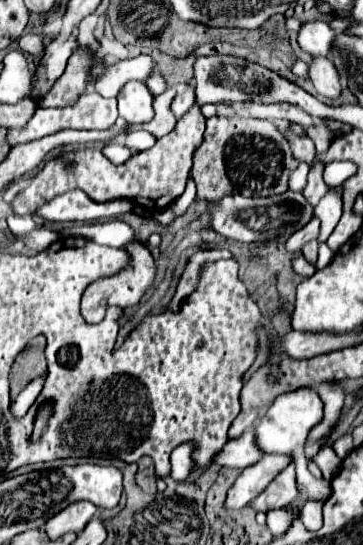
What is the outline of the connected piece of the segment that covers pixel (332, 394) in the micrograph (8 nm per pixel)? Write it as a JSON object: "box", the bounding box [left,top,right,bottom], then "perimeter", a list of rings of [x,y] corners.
{"box":[310,383,344,441],"perimeter":[[[322,383],[322,385],[316,385],[314,391],[318,391],[322,403],[324,403],[324,417],[322,417],[322,423],[318,423],[318,427],[312,427],[310,431],[310,441],[316,441],[324,435],[330,433],[332,425],[336,423],[338,419],[338,413],[344,405],[344,391],[336,385],[330,385],[330,383]]]}

